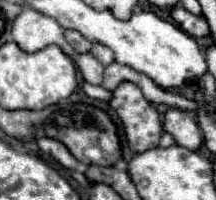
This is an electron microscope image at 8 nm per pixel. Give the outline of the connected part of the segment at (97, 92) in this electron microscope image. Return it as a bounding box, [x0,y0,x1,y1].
[83,82,109,100]

